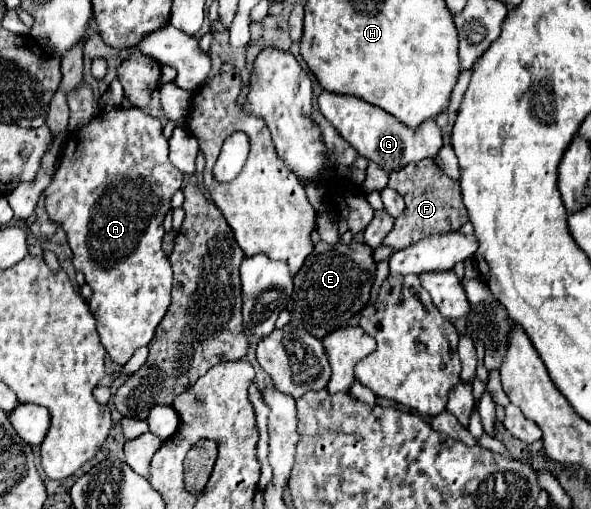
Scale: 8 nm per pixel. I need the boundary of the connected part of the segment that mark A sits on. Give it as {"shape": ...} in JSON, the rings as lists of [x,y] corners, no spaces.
{"shape":[[[137,107],[101,111],[85,127],[69,135],[53,181],[43,191],[51,221],[59,223],[69,237],[73,267],[83,271],[87,285],[93,289],[89,309],[97,321],[101,343],[117,365],[125,365],[139,347],[149,345],[171,305],[173,271],[167,255],[161,251],[163,219],[171,211],[173,193],[183,187],[183,173],[169,161],[169,143],[161,129],[159,119]]]}

